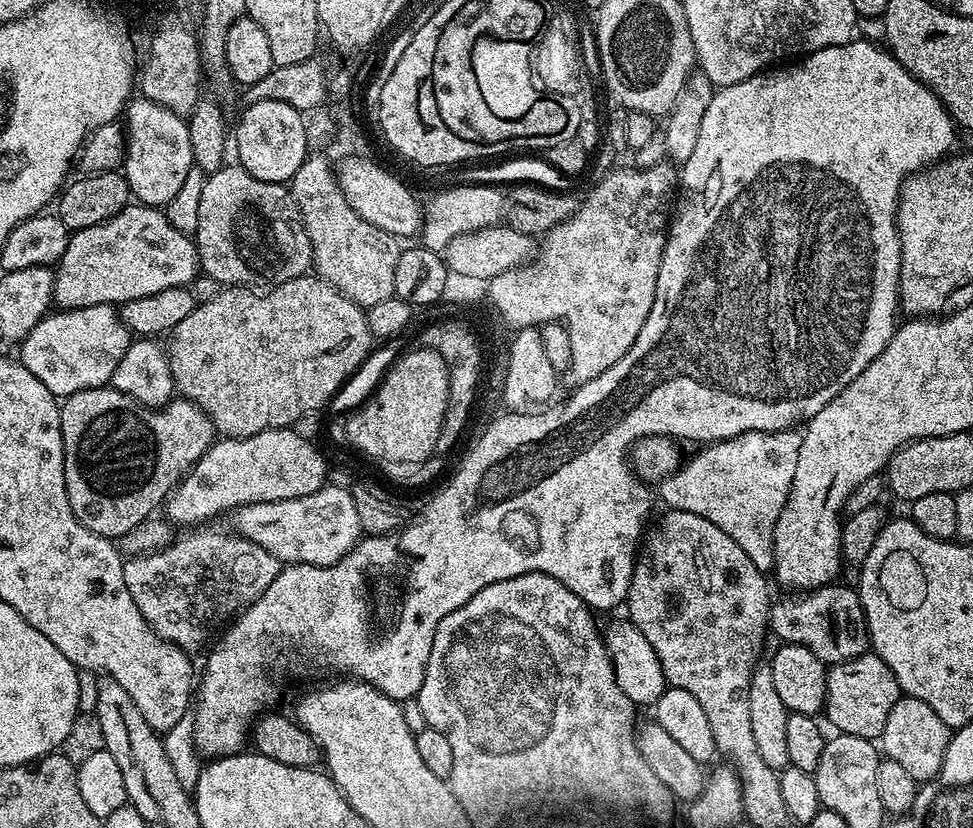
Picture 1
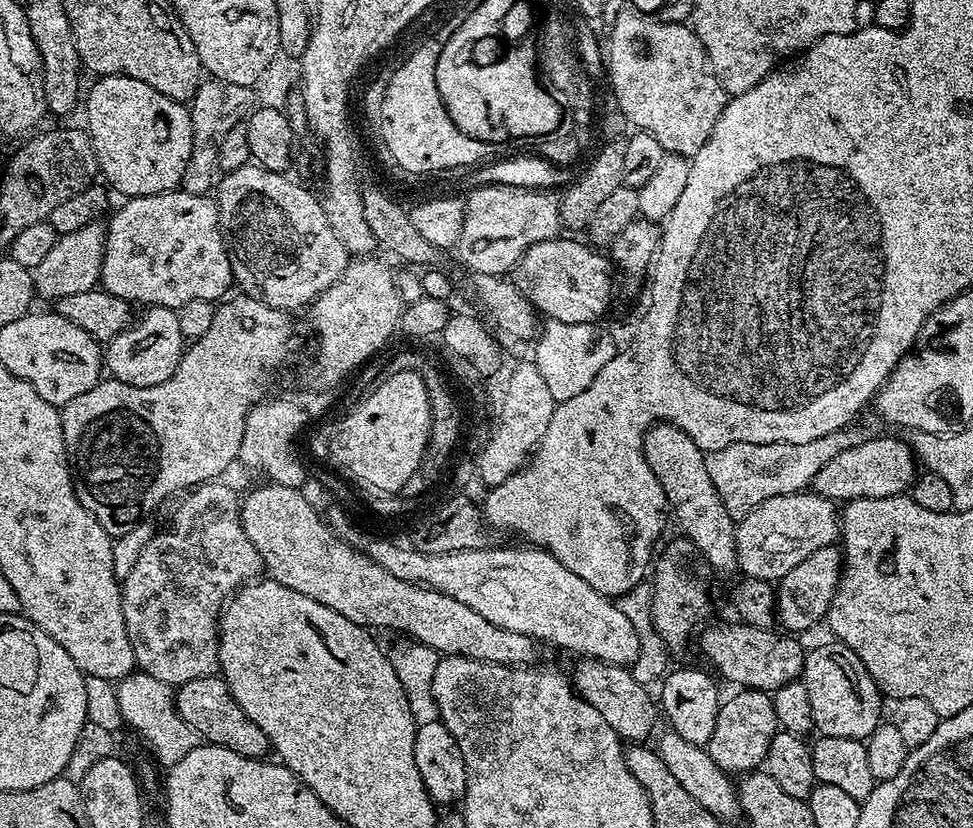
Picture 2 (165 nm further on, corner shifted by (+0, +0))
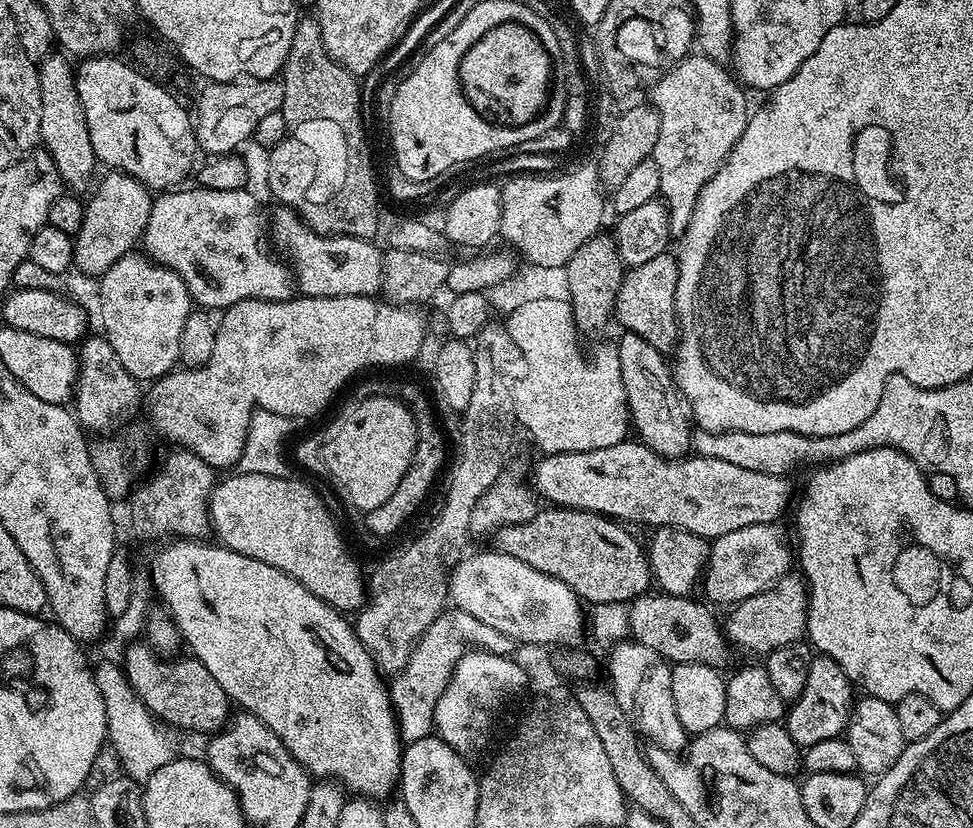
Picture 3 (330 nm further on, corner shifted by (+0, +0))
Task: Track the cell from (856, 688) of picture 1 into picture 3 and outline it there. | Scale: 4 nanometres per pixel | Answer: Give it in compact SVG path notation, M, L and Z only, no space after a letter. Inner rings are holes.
M813 655L810 662L810 675L806 677L806 687L798 699L791 701L786 712L786 727L790 738L802 750L822 742L826 738L845 735L848 721L854 707L854 685L848 675L828 656Z

